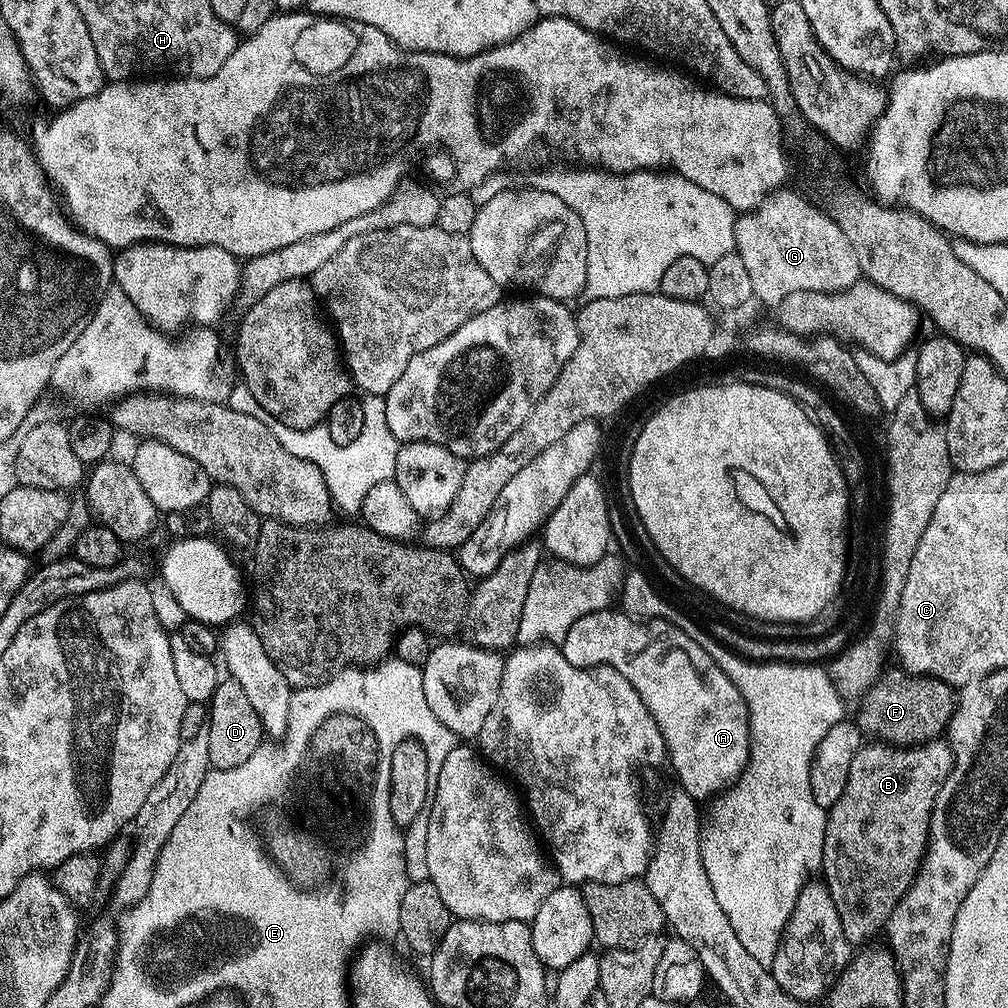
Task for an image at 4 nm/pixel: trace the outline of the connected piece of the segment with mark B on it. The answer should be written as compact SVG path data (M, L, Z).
M944 738L907 746L864 742L858 754L854 754L850 774L846 774L846 790L842 790L842 798L827 809L826 838L819 867L819 871L824 872L822 882L828 887L830 898L834 898L838 918L842 918L842 930L854 946L867 945L871 936L885 931L890 914L894 914L906 890L916 881L924 851L928 848L932 807L953 762L952 748Z

